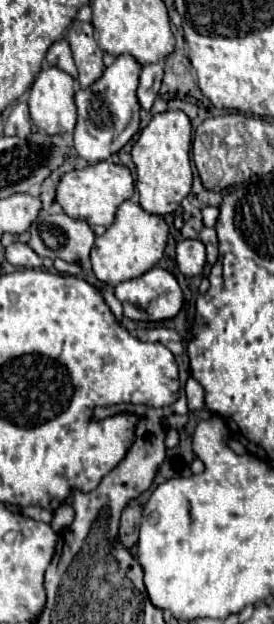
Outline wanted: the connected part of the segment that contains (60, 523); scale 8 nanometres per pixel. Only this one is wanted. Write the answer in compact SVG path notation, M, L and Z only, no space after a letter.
M63 503L57 511L55 511L55 517L53 517L53 529L55 531L61 531L61 529L65 529L65 527L69 527L71 523L73 523L73 517L75 517L75 513L73 513L73 507L69 505L69 503Z

